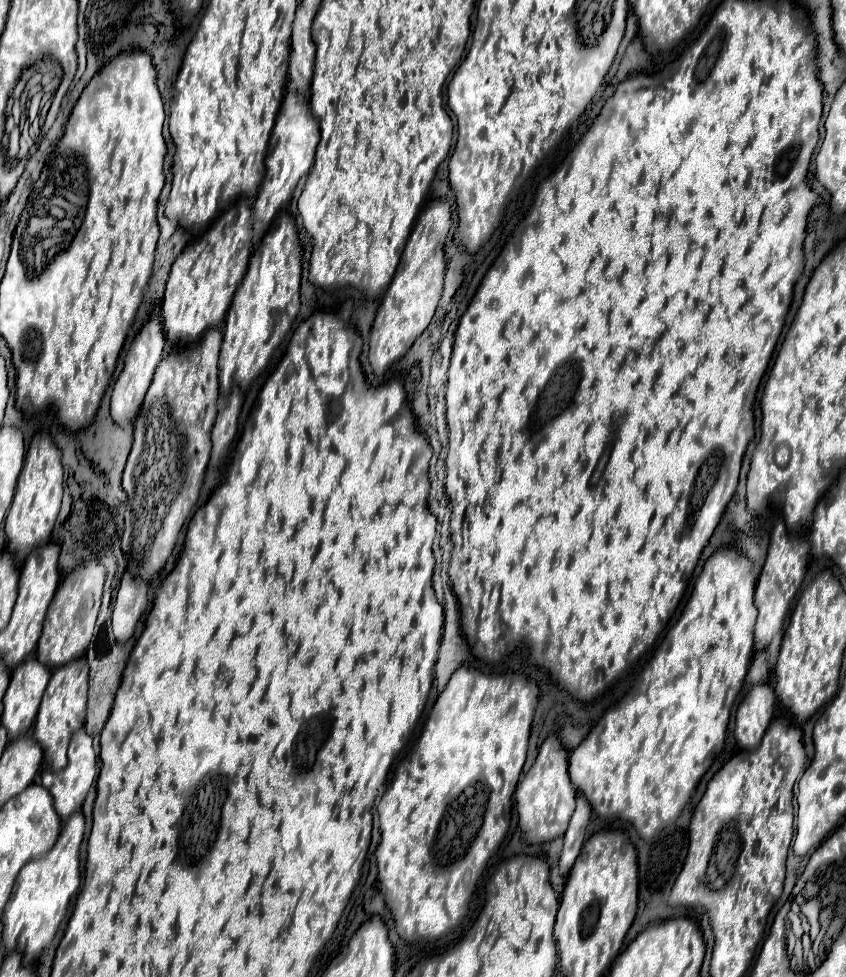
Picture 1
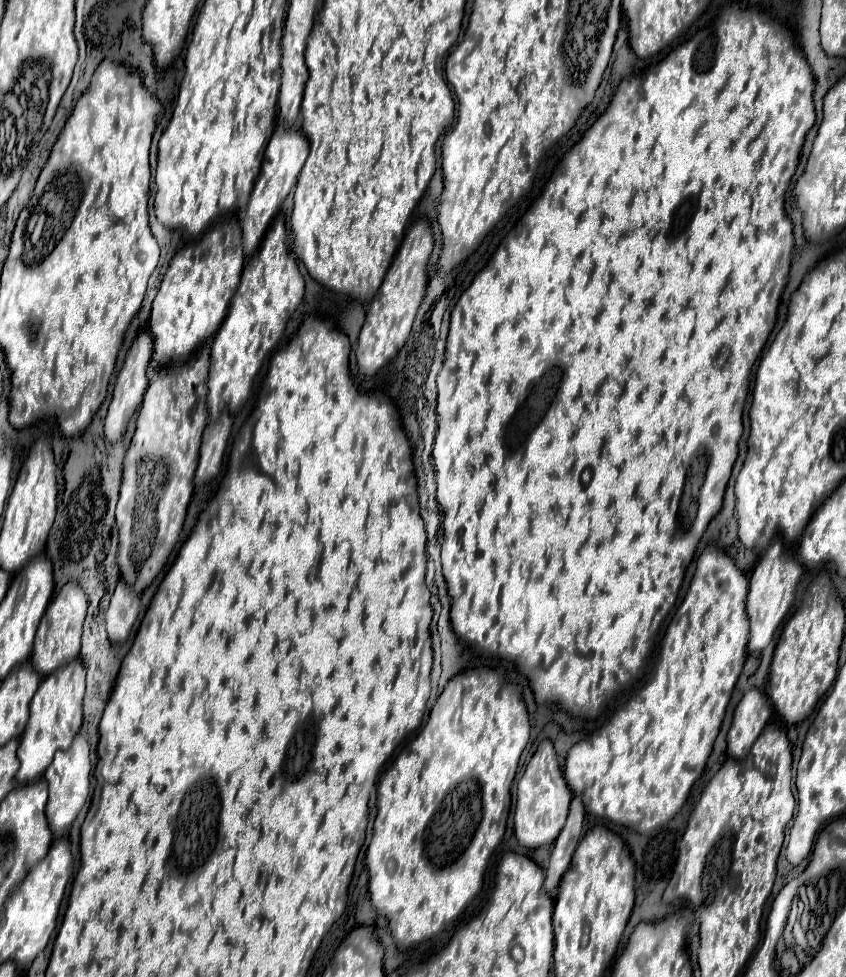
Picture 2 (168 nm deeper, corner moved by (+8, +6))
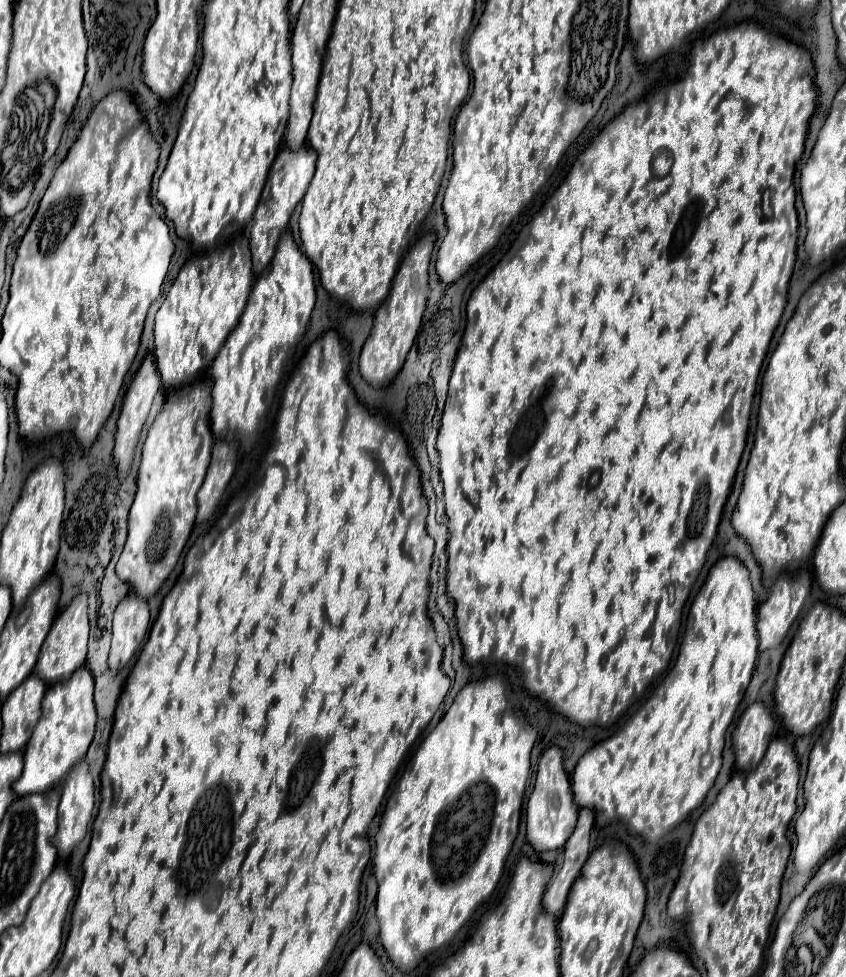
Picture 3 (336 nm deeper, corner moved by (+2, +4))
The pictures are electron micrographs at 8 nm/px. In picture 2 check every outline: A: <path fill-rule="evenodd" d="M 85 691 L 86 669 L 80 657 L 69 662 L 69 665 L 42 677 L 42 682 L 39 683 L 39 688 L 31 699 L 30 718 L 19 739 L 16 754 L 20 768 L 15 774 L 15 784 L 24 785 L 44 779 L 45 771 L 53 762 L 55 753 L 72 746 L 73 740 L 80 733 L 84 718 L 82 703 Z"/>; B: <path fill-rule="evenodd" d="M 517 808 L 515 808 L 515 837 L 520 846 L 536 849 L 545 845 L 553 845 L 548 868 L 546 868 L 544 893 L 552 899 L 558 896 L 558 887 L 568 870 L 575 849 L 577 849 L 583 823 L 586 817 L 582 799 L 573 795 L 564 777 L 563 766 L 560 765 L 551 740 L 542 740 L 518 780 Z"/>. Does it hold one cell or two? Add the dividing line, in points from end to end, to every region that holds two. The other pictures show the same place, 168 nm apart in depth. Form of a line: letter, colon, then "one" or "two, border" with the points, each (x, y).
A: one
B: two, border (574, 795), (569, 804), (564, 826), (552, 844)

